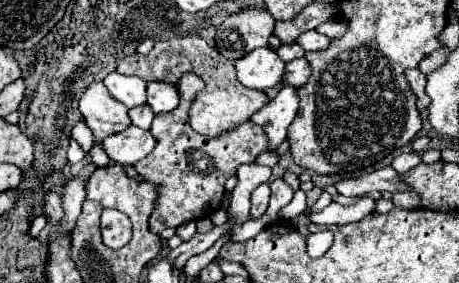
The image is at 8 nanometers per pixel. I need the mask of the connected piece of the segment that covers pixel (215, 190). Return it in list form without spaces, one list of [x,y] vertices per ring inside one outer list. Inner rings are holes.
[[[183,75],[177,83],[179,107],[173,113],[157,113],[151,125],[151,133],[157,139],[157,147],[143,161],[137,161],[135,171],[159,185],[159,205],[151,215],[151,227],[161,233],[167,227],[177,229],[189,221],[199,221],[221,209],[225,197],[225,181],[237,175],[237,167],[255,163],[259,153],[269,151],[269,139],[263,128],[253,122],[241,124],[220,137],[203,137],[189,125],[189,109],[199,91],[205,89],[205,81],[197,75]]]

